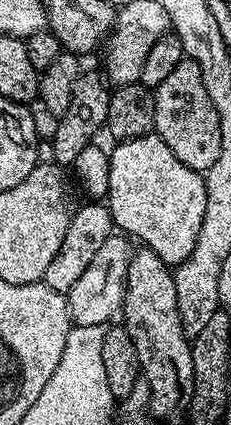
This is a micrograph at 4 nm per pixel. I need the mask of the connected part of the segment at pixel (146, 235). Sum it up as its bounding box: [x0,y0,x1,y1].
[107,134,207,266]

